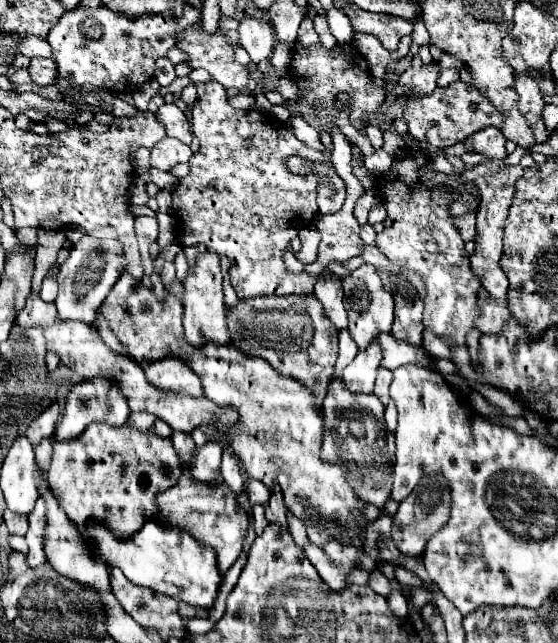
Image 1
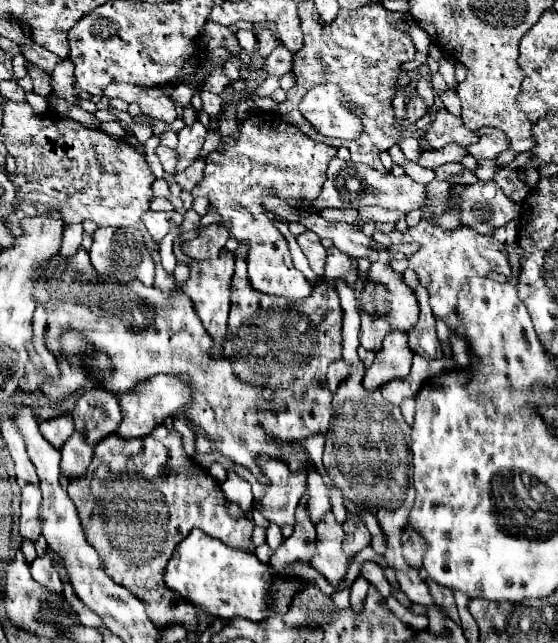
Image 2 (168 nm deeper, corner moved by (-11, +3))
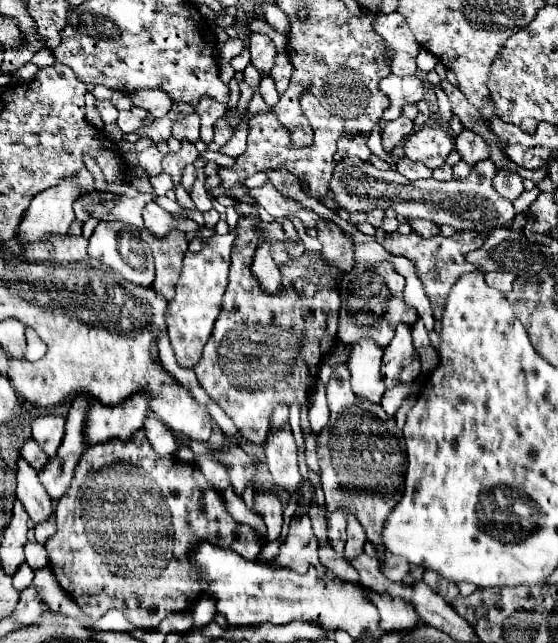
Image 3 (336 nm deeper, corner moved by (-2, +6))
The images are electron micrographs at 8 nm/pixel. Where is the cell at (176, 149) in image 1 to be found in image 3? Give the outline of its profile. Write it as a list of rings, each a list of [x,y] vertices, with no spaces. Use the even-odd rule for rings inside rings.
[[[151,145],[149,149],[145,149],[145,151],[139,153],[141,167],[147,169],[151,175],[159,175],[163,171],[161,169],[161,159],[163,159],[163,155],[161,155],[161,151],[155,145]]]

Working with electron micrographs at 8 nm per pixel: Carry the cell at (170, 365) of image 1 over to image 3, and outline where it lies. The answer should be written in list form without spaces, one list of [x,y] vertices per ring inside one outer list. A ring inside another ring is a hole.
[[[137,391],[115,408],[91,398],[91,409],[85,421],[85,439],[87,443],[101,443],[109,439],[127,441],[143,427],[143,421],[149,415],[151,399],[147,399],[147,391]]]

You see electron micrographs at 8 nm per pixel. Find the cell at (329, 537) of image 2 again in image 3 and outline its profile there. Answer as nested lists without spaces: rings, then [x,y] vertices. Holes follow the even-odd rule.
[[[307,515],[291,521],[289,535],[281,545],[279,555],[273,559],[275,567],[289,567],[297,573],[305,573],[305,569],[313,565],[319,571],[319,575],[327,575],[327,567],[323,567],[323,563],[319,559],[319,553],[317,553],[319,551],[317,537],[315,535],[309,537],[309,541],[303,545],[305,531],[311,531],[307,521],[311,521]]]

